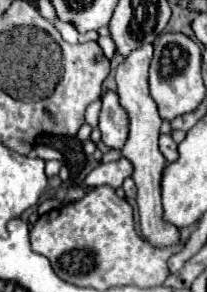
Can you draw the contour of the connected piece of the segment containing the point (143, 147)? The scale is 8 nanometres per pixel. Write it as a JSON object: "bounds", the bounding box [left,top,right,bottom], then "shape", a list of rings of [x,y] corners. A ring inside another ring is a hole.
{"bounds":[116,43,180,247],"shape":[[[144,43],[140,49],[134,49],[124,63],[120,63],[116,67],[116,83],[118,83],[118,97],[120,97],[120,105],[128,115],[130,121],[130,135],[128,141],[122,149],[122,155],[126,159],[132,161],[134,165],[134,183],[138,187],[138,209],[140,209],[140,227],[142,227],[142,235],[146,237],[148,243],[156,245],[156,247],[166,247],[166,245],[174,245],[180,241],[178,235],[178,227],[174,227],[172,223],[164,221],[162,213],[162,201],[160,201],[160,183],[162,183],[162,171],[168,165],[164,155],[158,149],[158,133],[160,133],[160,115],[156,109],[156,103],[150,99],[148,93],[148,67],[150,67],[150,59],[152,59],[152,43]]]}

